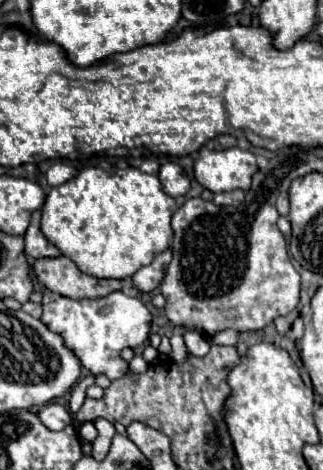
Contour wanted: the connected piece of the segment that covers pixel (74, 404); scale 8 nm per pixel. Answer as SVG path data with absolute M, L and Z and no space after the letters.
M91 375L75 385L69 400L69 411L71 414L74 415L79 411L86 399L87 388L93 384L95 384L95 376Z

